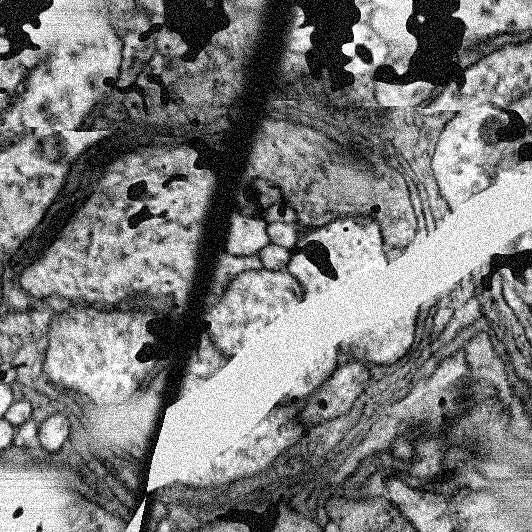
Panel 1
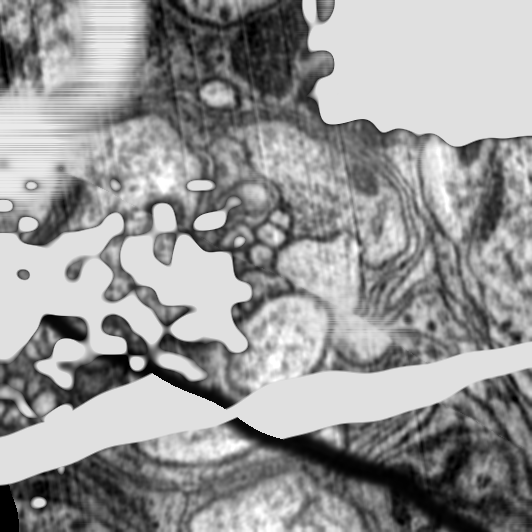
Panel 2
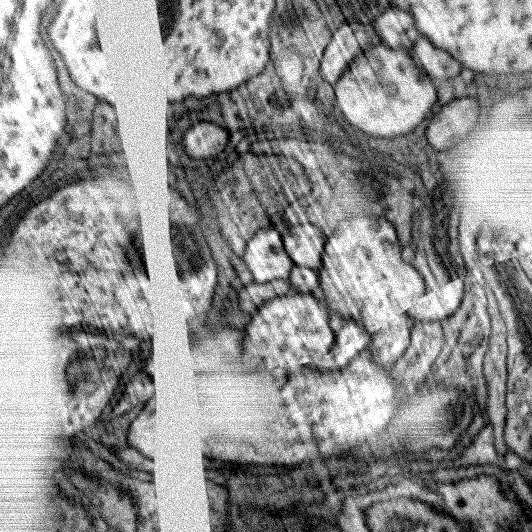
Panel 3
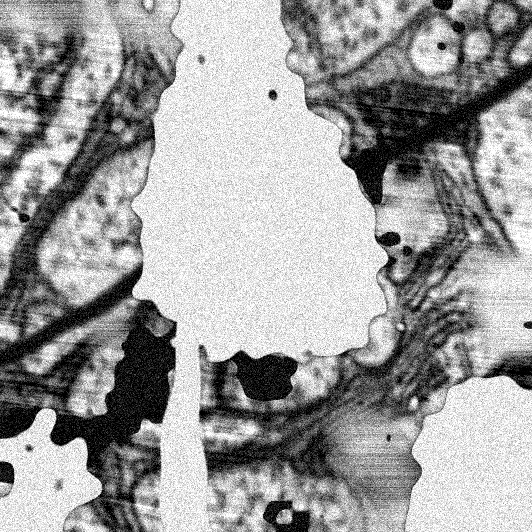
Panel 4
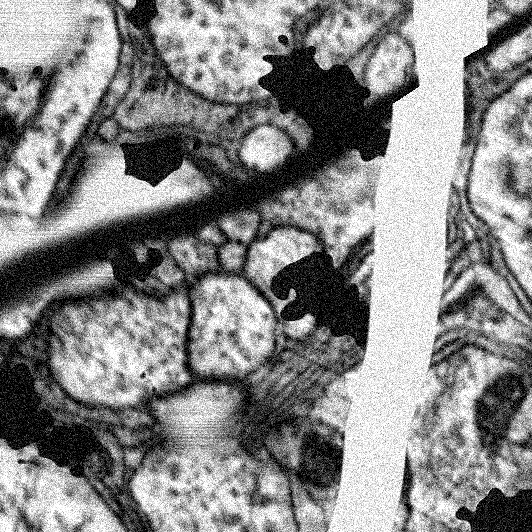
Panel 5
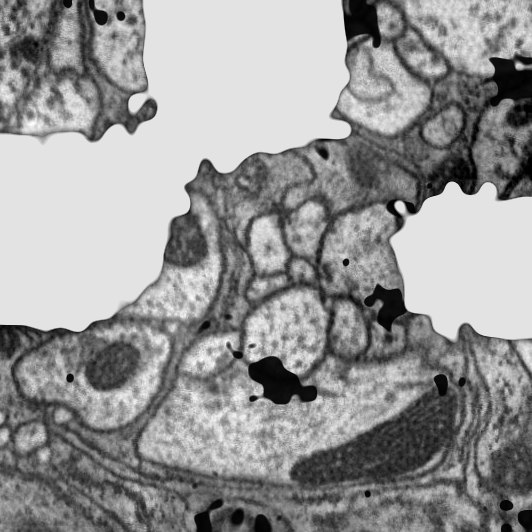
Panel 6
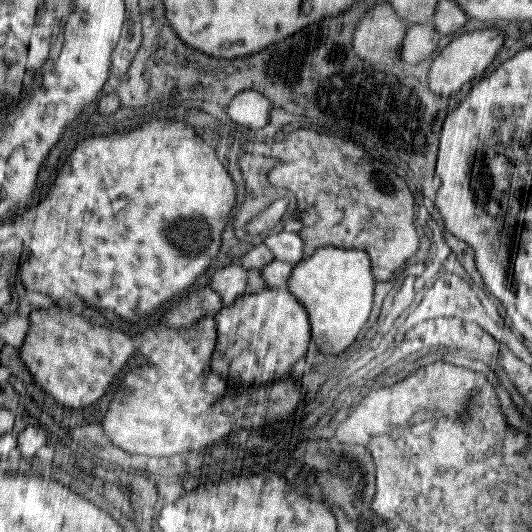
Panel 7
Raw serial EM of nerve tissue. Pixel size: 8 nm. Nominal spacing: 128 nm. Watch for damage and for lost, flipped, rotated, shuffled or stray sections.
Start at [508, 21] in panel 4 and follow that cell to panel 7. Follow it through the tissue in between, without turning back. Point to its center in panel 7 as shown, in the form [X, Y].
[448, 19]

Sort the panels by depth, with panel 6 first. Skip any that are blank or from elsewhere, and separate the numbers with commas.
6, 3, 1, 2, 7, 5, 4

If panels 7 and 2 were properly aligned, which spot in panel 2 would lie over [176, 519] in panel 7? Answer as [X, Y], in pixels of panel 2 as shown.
[198, 519]

